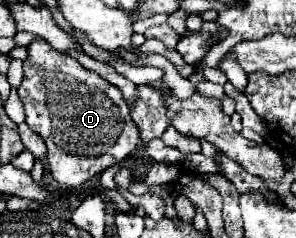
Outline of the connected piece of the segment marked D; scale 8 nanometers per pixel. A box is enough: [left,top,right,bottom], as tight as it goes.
[17,38,141,188]

